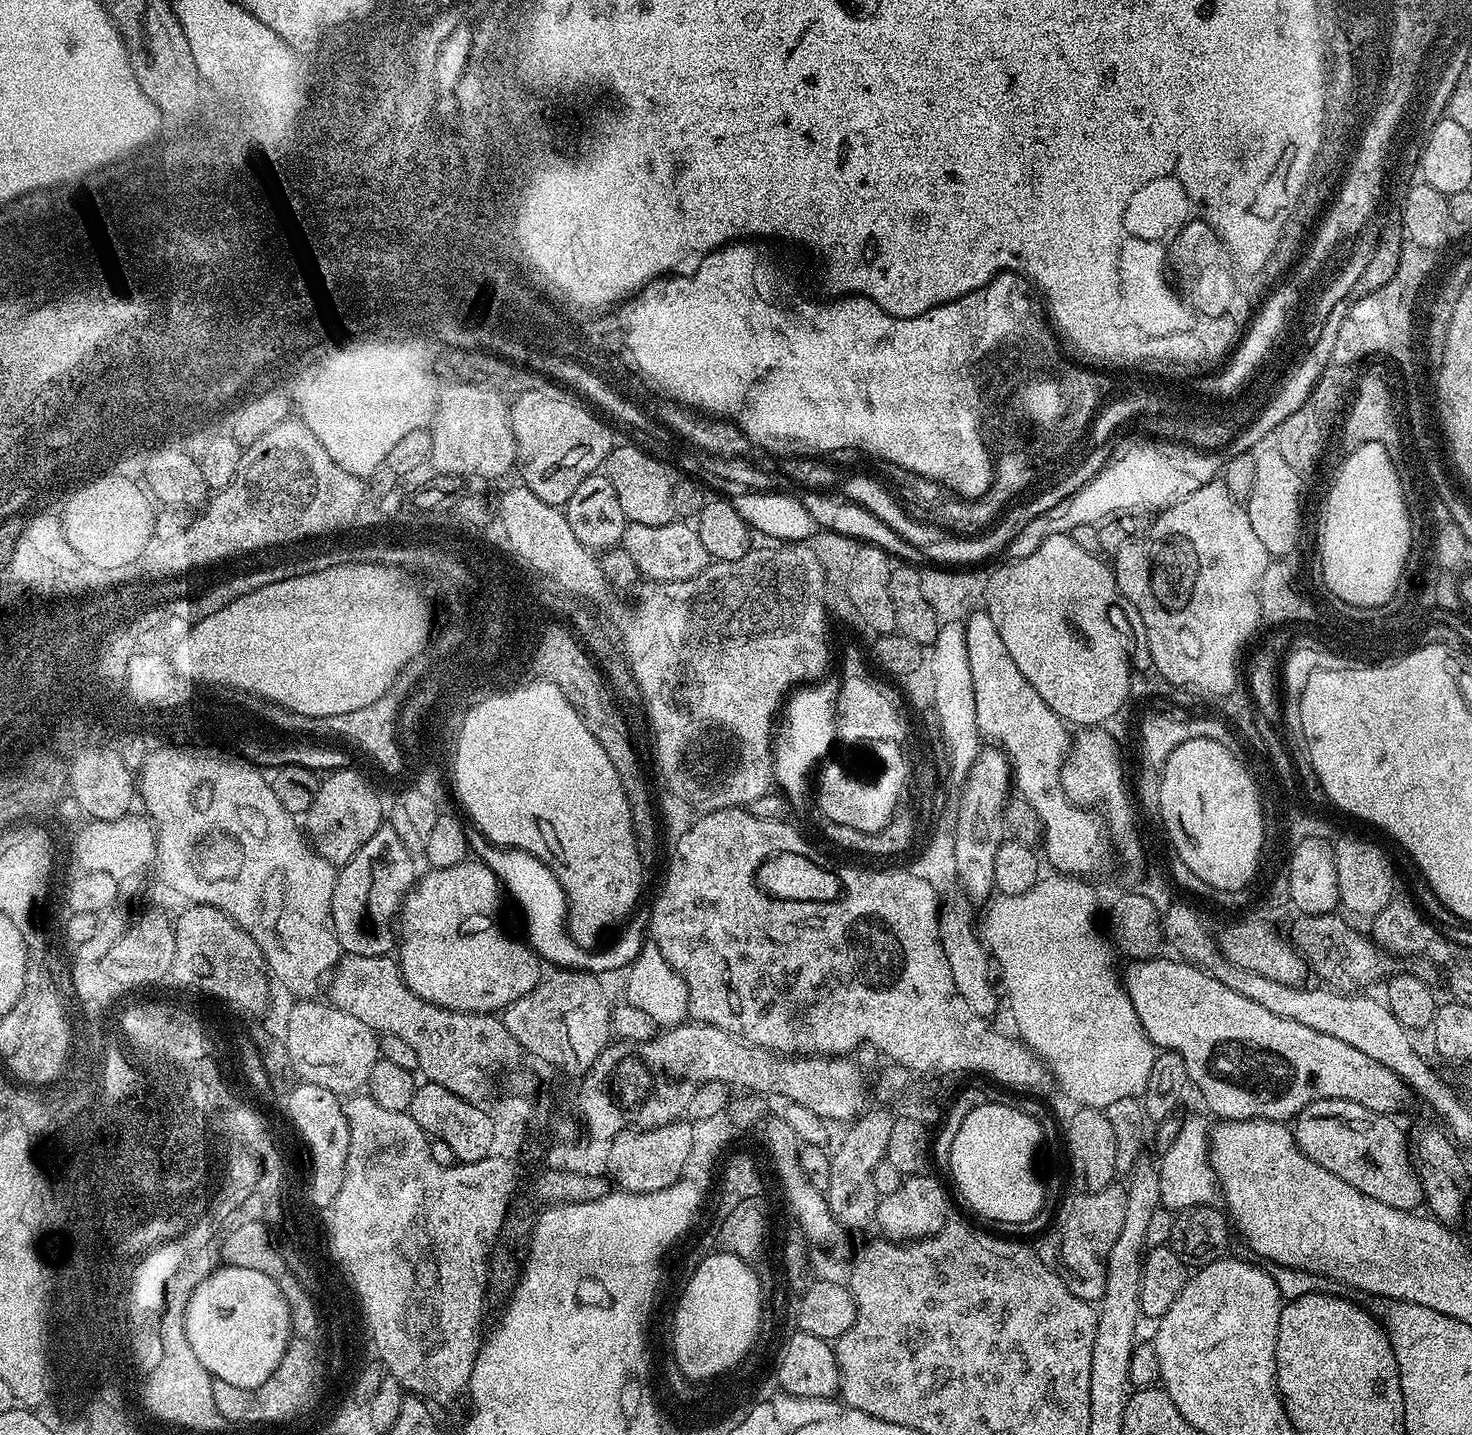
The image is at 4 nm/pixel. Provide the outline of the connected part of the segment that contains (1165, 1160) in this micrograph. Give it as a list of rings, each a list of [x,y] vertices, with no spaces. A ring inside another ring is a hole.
[[[1185,1117],[1178,1136],[1163,1151],[1164,1156],[1158,1162],[1157,1174],[1160,1182],[1160,1203],[1167,1210],[1177,1212],[1194,1205],[1217,1203],[1219,1184],[1210,1161],[1210,1148],[1207,1143],[1209,1131],[1208,1122],[1202,1117]]]

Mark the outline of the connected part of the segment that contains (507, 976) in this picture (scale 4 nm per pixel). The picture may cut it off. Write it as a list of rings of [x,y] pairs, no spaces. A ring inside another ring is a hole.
[[[469,858],[458,866],[425,871],[413,884],[400,906],[398,917],[398,963],[400,977],[426,1002],[455,1012],[499,1013],[518,998],[530,994],[542,979],[542,961],[532,945],[511,936],[500,921],[502,885],[481,860]]]

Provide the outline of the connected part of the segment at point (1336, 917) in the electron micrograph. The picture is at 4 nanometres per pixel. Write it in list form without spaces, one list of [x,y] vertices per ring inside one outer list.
[[[1339,913],[1330,915],[1305,916],[1290,931],[1290,938],[1307,961],[1314,976],[1322,978],[1329,987],[1342,992],[1358,992],[1364,986],[1385,981],[1393,975],[1396,964],[1389,951],[1379,946],[1369,935],[1352,928]]]

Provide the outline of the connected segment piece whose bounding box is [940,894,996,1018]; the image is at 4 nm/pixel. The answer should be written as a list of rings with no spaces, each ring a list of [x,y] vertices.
[[[960,894],[943,901],[940,910],[940,941],[946,954],[946,962],[950,962],[950,974],[954,974],[954,986],[958,986],[958,994],[966,998],[970,1010],[988,1018],[996,1008],[996,992],[992,989],[991,978],[988,977],[990,953],[977,925],[976,928],[972,925],[971,907],[973,908],[973,905]]]

